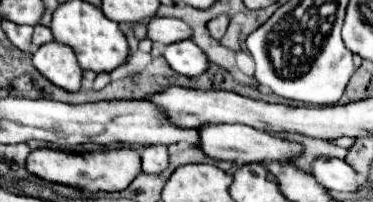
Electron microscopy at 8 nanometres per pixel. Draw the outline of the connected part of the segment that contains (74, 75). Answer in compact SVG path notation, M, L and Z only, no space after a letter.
M58 41L46 43L32 55L32 63L56 87L64 87L70 93L80 89L82 69L70 47L58 45Z

